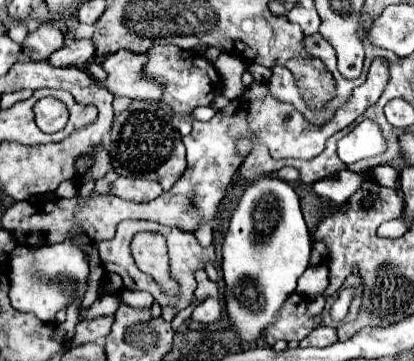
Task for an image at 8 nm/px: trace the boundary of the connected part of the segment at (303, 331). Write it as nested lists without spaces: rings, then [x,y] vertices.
[[[292,293],[284,301],[282,309],[278,311],[276,321],[270,327],[266,327],[264,331],[266,343],[274,345],[278,339],[284,339],[284,341],[304,339],[316,327],[314,319],[306,317],[306,305],[308,305],[308,299],[304,295]]]

